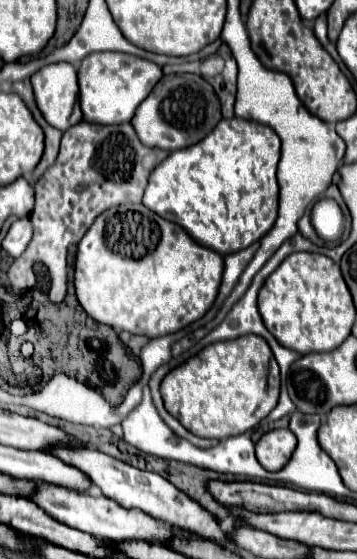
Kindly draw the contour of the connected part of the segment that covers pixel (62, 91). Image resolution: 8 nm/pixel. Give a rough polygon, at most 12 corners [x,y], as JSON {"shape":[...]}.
{"shape":[[72,64],[32,76],[36,106],[64,132],[82,120]]}

